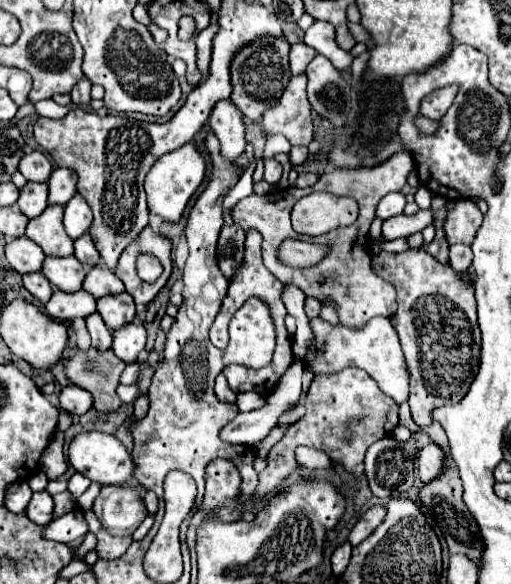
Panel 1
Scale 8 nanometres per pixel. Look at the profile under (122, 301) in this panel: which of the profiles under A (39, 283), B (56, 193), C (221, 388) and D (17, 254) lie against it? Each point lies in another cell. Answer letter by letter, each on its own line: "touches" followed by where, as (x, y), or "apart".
A: apart
B: apart
C: apart
D: apart

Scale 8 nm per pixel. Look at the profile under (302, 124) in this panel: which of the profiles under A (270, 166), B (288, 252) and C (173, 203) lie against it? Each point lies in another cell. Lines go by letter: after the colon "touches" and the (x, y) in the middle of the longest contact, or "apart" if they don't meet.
A: apart
B: apart
C: apart

